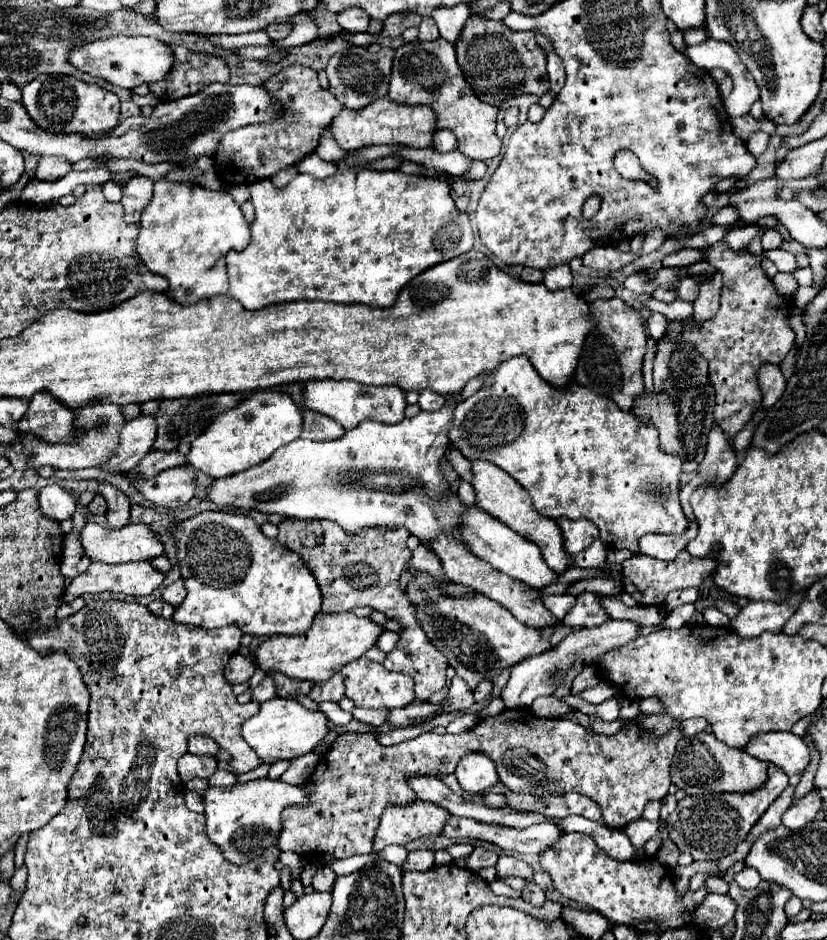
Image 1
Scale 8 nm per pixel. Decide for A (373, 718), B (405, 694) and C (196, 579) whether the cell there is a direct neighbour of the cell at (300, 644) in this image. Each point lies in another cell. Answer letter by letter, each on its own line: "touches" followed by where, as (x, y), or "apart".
A: apart
B: touches (349, 662)
C: touches (296, 635)

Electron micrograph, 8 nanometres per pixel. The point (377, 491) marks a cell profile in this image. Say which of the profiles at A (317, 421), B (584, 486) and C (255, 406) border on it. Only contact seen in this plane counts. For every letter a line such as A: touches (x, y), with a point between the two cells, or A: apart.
A: touches (325, 439)
B: touches (451, 425)
C: touches (256, 464)

